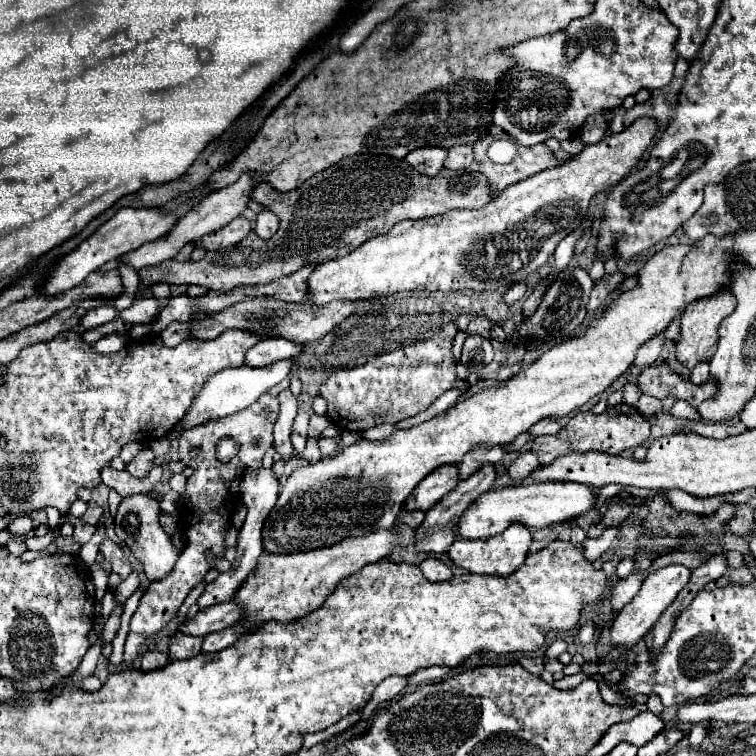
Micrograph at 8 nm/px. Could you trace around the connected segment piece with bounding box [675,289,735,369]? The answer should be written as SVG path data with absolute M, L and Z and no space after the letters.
M725 289L713 297L691 303L681 317L681 335L675 341L677 361L683 363L687 369L693 369L699 361L711 361L711 357L715 355L715 349L717 349L717 329L719 329L721 321L733 313L733 307L735 307L735 297L729 289Z

